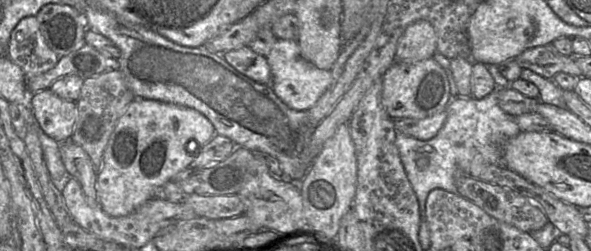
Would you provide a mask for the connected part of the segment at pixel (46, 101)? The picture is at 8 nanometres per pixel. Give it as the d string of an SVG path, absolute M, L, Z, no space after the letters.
M50 88L30 95L29 100L36 120L46 135L58 143L71 137L77 117L75 102L60 98Z

